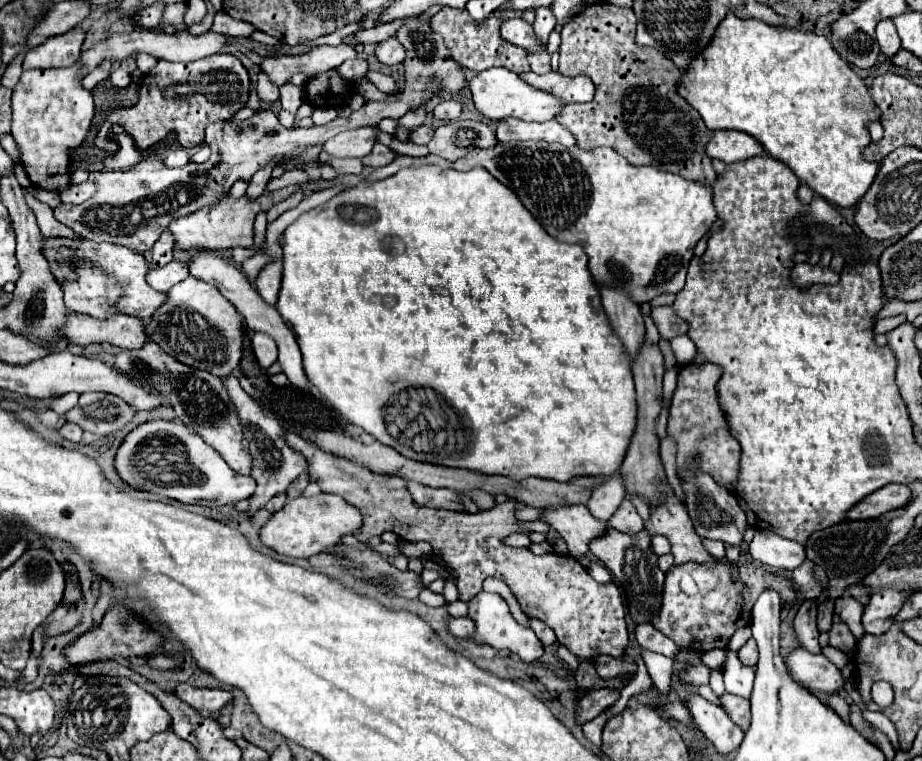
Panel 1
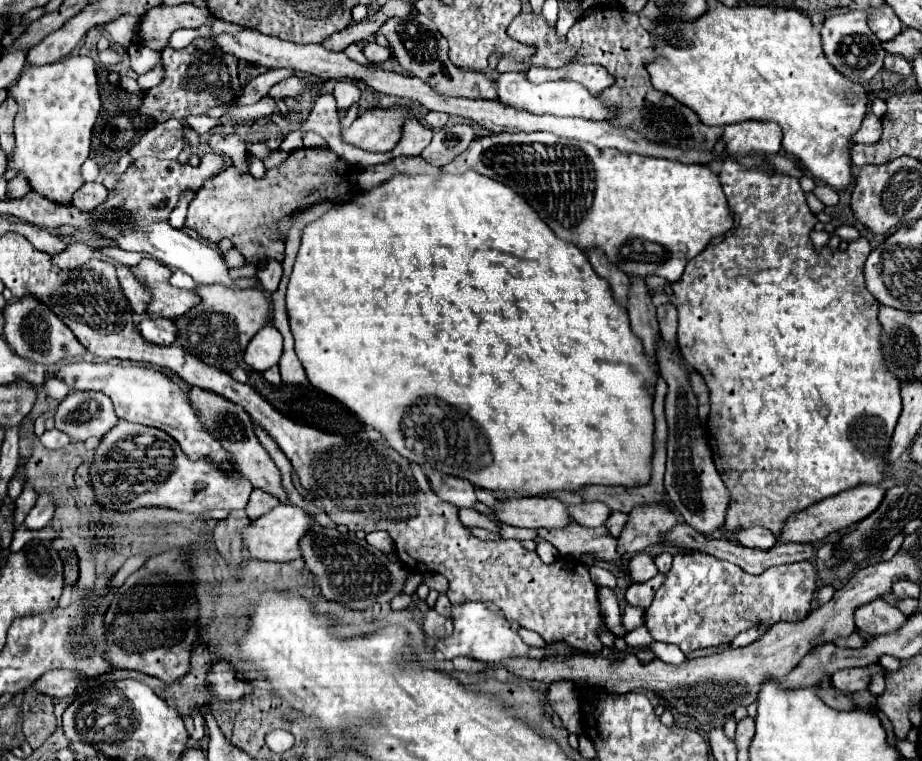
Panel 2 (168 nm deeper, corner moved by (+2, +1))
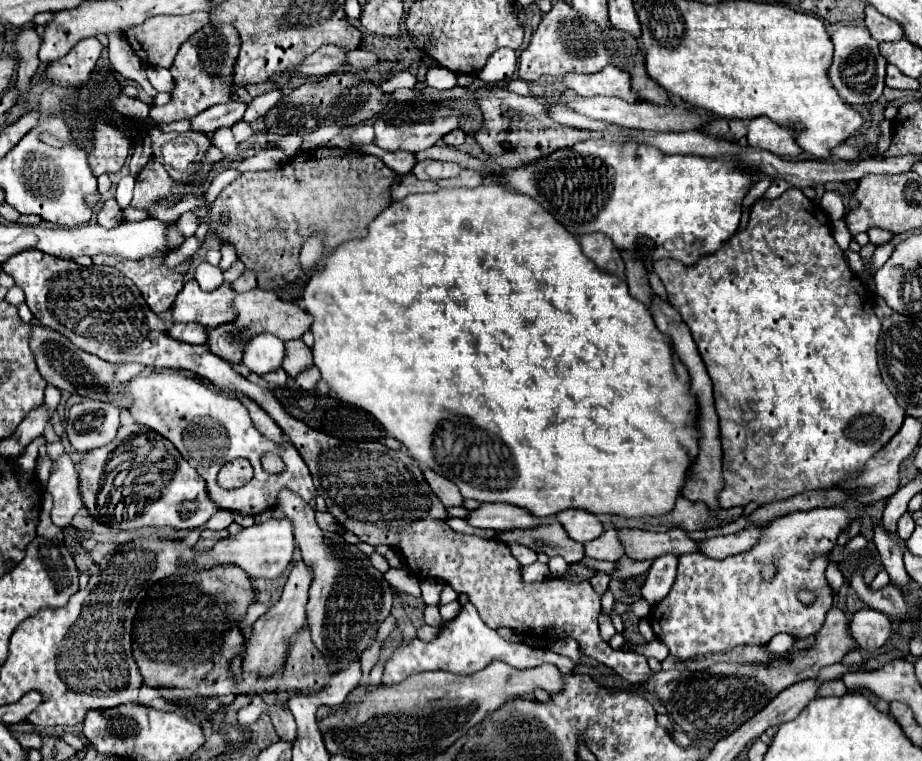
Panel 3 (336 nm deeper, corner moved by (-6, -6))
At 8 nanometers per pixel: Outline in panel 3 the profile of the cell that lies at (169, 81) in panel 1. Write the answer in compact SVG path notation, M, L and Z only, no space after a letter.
M206 24L204 28L200 28L194 36L190 36L180 46L176 60L170 68L170 72L176 80L172 100L166 106L152 106L150 118L154 122L176 122L182 118L192 118L214 104L230 102L232 66L234 66L234 60L238 58L238 50L240 50L240 36L234 26Z

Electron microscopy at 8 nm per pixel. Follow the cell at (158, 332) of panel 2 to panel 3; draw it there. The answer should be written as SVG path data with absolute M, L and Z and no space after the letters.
M196 322L174 324L174 328L170 328L170 336L182 342L190 342L190 344L204 344L208 340L208 330Z

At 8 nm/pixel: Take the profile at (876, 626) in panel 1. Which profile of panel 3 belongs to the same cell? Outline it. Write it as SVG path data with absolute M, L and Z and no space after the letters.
M868 606L860 608L850 620L850 634L866 652L876 652L892 636L894 628L886 614L872 610Z

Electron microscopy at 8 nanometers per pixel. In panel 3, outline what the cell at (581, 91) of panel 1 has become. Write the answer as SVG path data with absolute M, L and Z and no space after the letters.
M608 64L602 72L596 74L576 74L566 76L556 82L558 86L570 86L580 96L618 96L626 102L640 102L642 98L632 92L632 80L626 70L620 70L614 64Z

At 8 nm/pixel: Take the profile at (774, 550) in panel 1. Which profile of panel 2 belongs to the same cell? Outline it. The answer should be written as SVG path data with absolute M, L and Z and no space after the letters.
M750 527L750 529L740 529L736 533L736 539L744 545L744 547L754 547L754 549L772 549L778 541L772 533L768 533L768 529L764 527Z

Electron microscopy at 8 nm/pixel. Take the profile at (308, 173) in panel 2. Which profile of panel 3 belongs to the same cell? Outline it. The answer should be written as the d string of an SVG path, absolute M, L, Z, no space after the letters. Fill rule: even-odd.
M316 148L316 150L306 150L298 152L292 162L286 162L284 166L276 170L264 170L264 172L244 172L240 174L230 186L226 186L216 202L210 208L210 220L218 230L220 240L228 240L234 244L238 258L256 272L258 276L258 286L264 290L276 290L276 288L286 288L290 284L298 284L302 290L306 282L312 278L318 268L322 268L322 258L312 266L310 274L302 270L302 264L298 260L300 248L306 242L308 234L320 234L326 240L324 244L324 254L332 254L340 244L350 242L354 238L364 238L368 234L368 224L384 210L388 204L394 202L392 198L392 184L396 180L396 172L392 172L380 158L362 154L354 148ZM220 212L230 214L230 222L222 224L220 222Z

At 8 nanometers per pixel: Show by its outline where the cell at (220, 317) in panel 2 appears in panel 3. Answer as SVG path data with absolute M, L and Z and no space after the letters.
M254 288L250 292L238 294L234 300L234 308L238 310L238 320L230 322L230 324L222 324L218 328L212 328L208 332L208 342L206 346L220 358L228 360L230 364L238 364L242 362L242 352L244 352L244 344L262 332L274 334L280 340L294 340L294 338L302 338L304 332L310 330L312 326L312 316L300 308L296 302L286 302L282 300L274 290L260 290Z

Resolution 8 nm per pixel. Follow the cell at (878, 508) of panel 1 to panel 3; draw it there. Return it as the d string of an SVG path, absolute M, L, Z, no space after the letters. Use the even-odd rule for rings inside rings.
M814 508L772 520L762 528L760 540L750 552L718 562L698 552L680 556L678 578L670 594L650 612L654 634L680 660L728 652L744 644L762 646L780 632L794 638L816 634L824 624L826 612L832 608L832 590L824 576L828 556L836 546L838 534L848 524L850 518L844 508ZM768 562L776 564L772 580L762 578L762 566ZM800 590L816 590L820 596L812 606L804 606L796 598Z

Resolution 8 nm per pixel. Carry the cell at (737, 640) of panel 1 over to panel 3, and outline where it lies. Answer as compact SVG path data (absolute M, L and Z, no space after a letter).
M776 634L768 646L766 646L770 652L774 654L784 654L784 652L790 652L794 648L794 638L790 634Z

